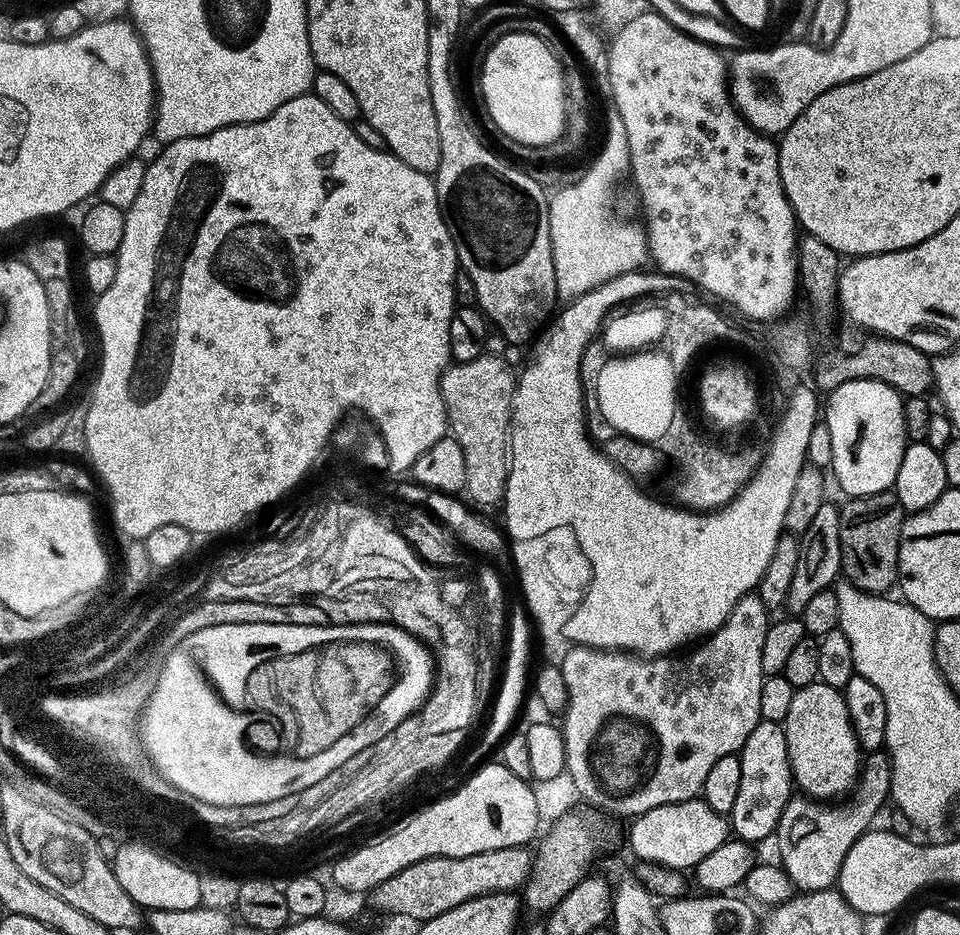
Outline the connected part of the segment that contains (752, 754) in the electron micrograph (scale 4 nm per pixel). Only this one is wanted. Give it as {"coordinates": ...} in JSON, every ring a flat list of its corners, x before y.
{"coordinates":[[761,720,738,753,742,766,742,782,738,782,738,798,730,813,730,828,740,842,764,840,773,835,789,800,794,795,790,754,786,750,783,724]]}

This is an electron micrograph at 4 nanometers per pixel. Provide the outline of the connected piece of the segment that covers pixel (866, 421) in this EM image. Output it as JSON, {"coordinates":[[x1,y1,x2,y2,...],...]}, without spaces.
{"coordinates":[[872,380,844,381,837,389,827,393,828,416,833,460,830,472,836,475,845,497,869,496,889,491,896,483,898,466,902,466,902,454,909,443,904,429,905,397,884,382]]}

